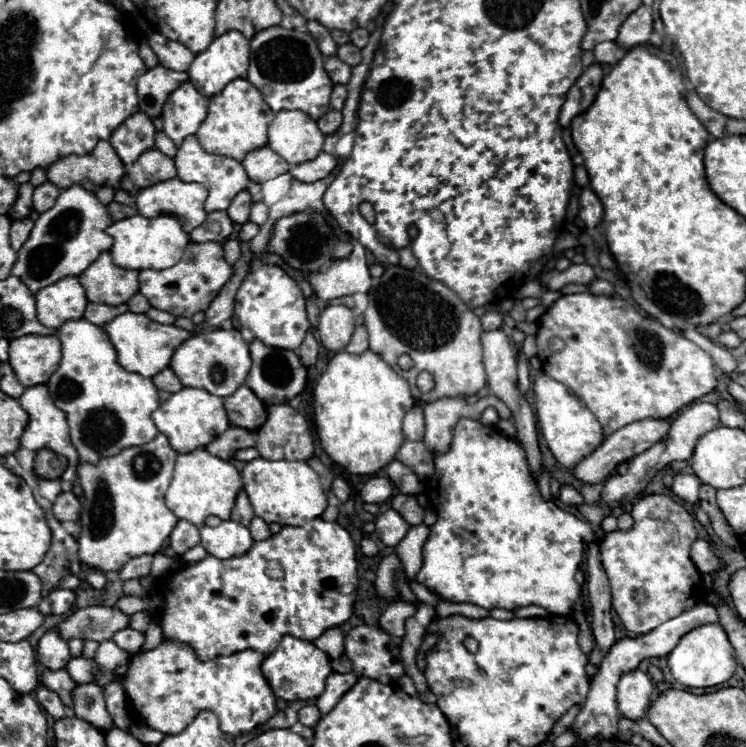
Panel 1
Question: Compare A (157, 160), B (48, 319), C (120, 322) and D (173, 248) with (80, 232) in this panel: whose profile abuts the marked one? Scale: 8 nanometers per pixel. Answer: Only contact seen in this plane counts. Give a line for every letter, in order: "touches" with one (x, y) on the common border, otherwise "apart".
A: apart
B: touches (55, 281)
C: apart
D: touches (109, 235)

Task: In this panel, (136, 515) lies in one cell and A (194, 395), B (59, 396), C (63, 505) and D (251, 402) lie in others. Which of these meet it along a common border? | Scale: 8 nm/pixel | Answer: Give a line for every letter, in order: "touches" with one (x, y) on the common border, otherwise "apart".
A: touches (169, 441)
B: touches (119, 451)
C: touches (81, 508)
D: apart

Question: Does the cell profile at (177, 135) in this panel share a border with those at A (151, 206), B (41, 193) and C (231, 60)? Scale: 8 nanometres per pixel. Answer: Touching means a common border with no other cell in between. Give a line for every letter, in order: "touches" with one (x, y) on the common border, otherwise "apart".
A: apart
B: apart
C: touches (197, 89)

